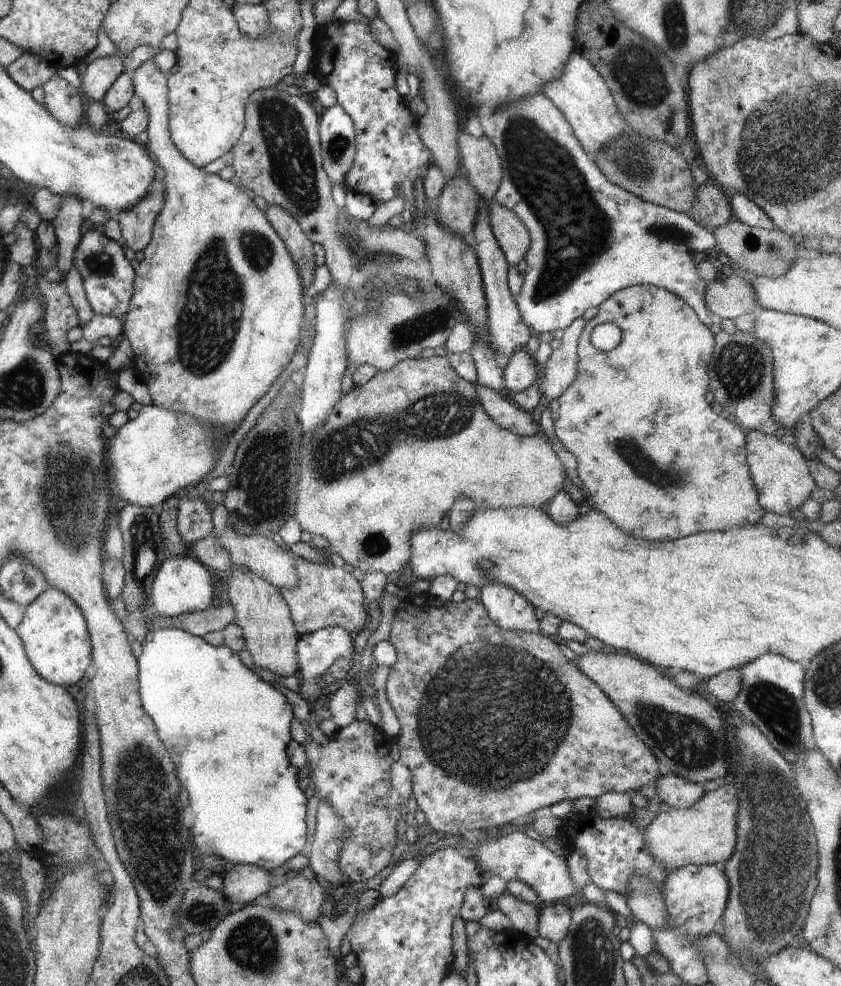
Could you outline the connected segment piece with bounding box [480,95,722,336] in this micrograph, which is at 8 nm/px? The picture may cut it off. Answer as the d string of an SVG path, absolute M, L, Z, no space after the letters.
M537 95L536 97L530 97L526 101L521 101L516 105L507 105L502 111L492 111L489 116L480 118L480 122L483 132L496 147L503 168L503 177L493 198L493 202L515 212L516 216L518 216L529 232L530 242L528 252L524 257L528 269L526 269L526 274L523 275L522 288L514 298L516 306L520 311L522 322L531 330L532 336L540 336L543 332L552 333L558 330L558 328L560 328L560 330L568 328L574 320L582 317L582 314L584 314L588 308L592 308L593 306L594 308L598 308L614 293L636 285L658 287L674 293L676 296L682 298L682 300L685 300L686 304L689 304L694 309L700 322L702 322L704 326L707 326L708 330L710 330L714 336L721 331L720 323L722 319L713 312L710 312L705 303L705 290L709 281L700 278L696 271L696 267L700 262L704 259L714 258L717 252L717 240L714 238L713 233L696 224L696 222L692 220L692 217L687 214L679 213L645 201L643 198L610 182L604 174L600 172L600 169L587 152L581 147L580 141L576 138L567 118L546 95Z

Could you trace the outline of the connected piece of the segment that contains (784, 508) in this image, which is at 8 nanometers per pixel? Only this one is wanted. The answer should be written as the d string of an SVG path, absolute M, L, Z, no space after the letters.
M746 431L745 439L749 473L756 487L760 506L766 513L775 515L790 515L794 508L801 508L817 487L808 470L805 456L791 440L768 436L760 431Z

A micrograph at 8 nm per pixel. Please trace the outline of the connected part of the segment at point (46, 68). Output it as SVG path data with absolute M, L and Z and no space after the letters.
M32 53L20 55L20 58L17 58L12 64L5 67L4 70L18 86L21 86L28 92L33 88L46 84L57 74L56 67Z

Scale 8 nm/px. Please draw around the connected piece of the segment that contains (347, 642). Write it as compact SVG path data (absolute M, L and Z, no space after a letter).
M326 627L299 637L296 645L297 670L300 678L297 693L306 700L308 705L318 700L322 688L320 677L322 674L328 673L328 668L334 664L334 660L338 660L340 656L352 658L352 654L354 654L353 639L354 636L351 636L344 627Z

